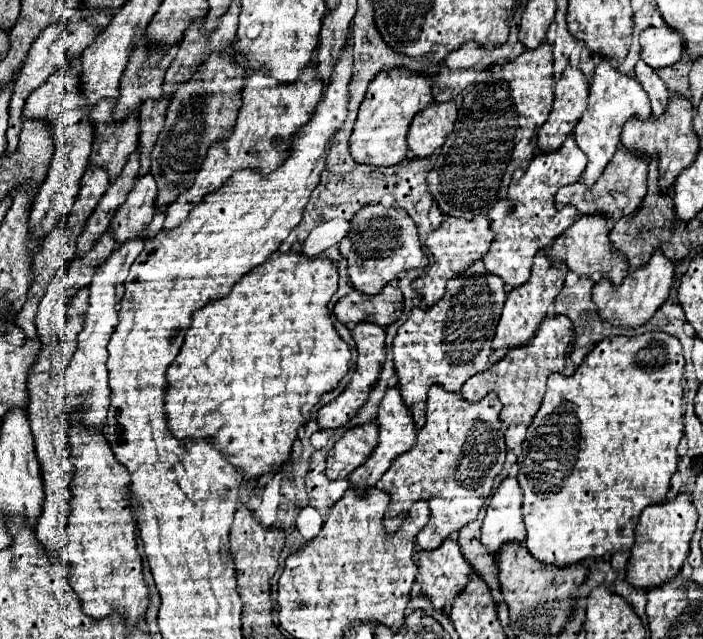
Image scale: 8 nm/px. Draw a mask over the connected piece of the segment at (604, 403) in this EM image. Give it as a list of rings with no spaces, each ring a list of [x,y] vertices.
[[[645,332],[633,338],[609,336],[593,346],[593,350],[585,356],[585,360],[579,364],[573,376],[563,376],[557,372],[549,376],[545,398],[541,402],[539,412],[535,414],[533,422],[527,428],[527,438],[517,458],[517,466],[519,466],[517,478],[523,490],[523,520],[527,526],[525,546],[539,562],[553,564],[553,566],[567,566],[567,564],[583,562],[587,558],[595,560],[601,556],[609,556],[619,552],[621,548],[629,550],[633,546],[633,534],[635,534],[639,514],[651,502],[665,500],[665,494],[669,490],[669,480],[677,470],[677,446],[683,436],[683,388],[681,388],[683,364],[685,364],[685,358],[683,358],[683,346],[679,338],[665,332]]]

